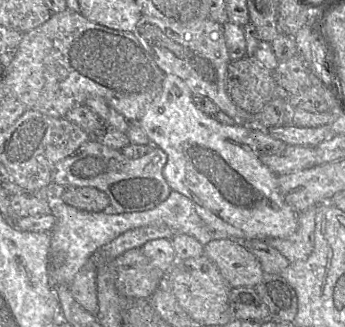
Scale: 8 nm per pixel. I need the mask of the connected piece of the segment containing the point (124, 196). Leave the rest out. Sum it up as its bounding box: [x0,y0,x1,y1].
[51,139,172,213]

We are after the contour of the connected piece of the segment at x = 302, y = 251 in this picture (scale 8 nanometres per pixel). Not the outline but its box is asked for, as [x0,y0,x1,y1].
[264,206,316,263]

